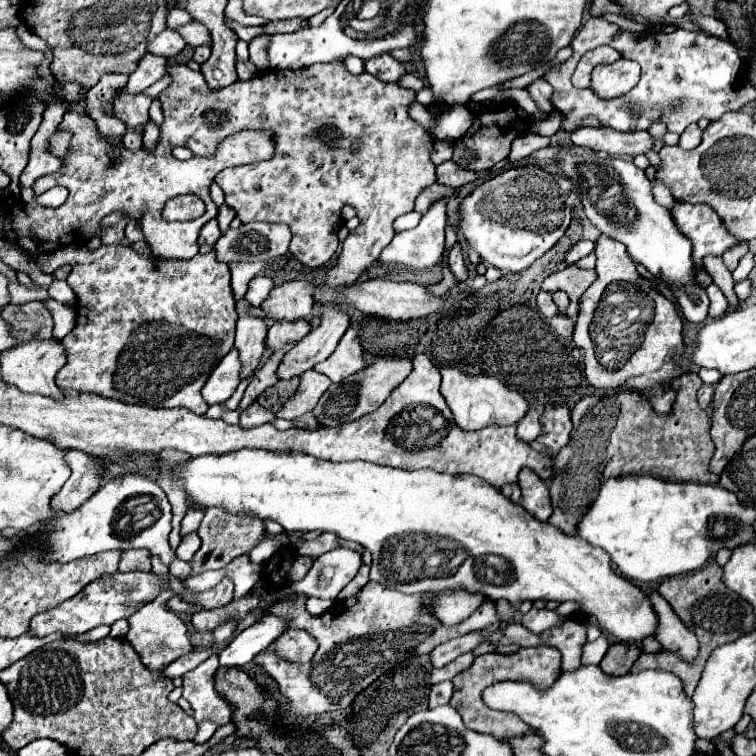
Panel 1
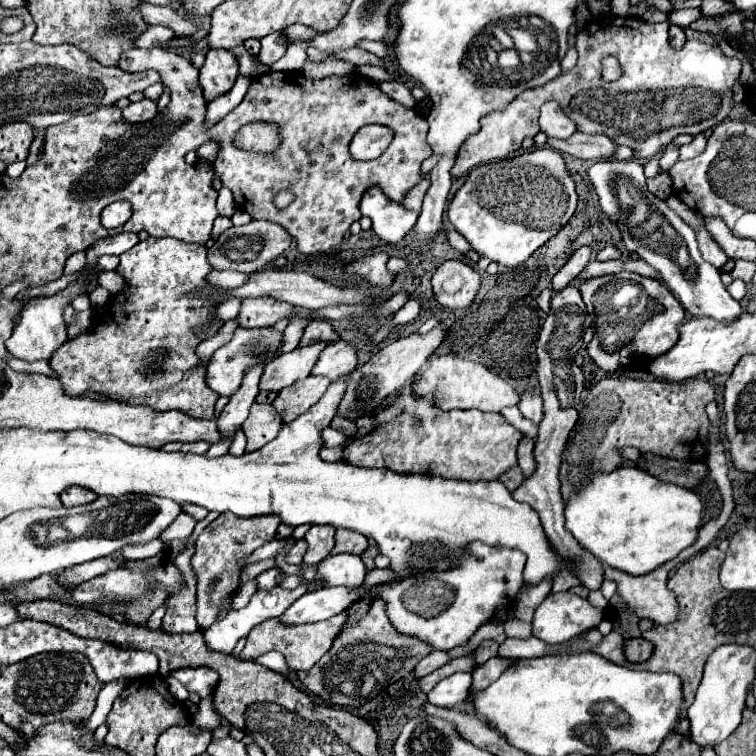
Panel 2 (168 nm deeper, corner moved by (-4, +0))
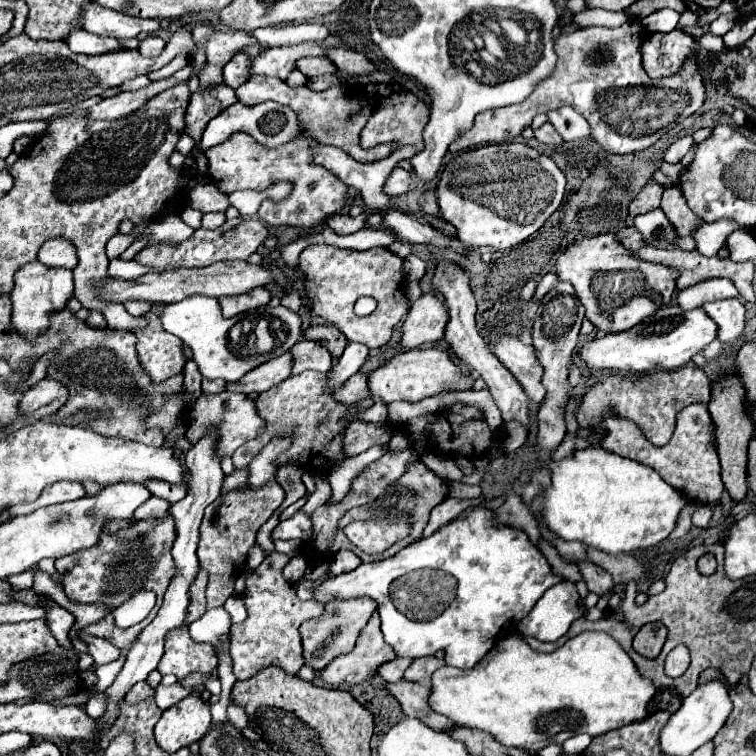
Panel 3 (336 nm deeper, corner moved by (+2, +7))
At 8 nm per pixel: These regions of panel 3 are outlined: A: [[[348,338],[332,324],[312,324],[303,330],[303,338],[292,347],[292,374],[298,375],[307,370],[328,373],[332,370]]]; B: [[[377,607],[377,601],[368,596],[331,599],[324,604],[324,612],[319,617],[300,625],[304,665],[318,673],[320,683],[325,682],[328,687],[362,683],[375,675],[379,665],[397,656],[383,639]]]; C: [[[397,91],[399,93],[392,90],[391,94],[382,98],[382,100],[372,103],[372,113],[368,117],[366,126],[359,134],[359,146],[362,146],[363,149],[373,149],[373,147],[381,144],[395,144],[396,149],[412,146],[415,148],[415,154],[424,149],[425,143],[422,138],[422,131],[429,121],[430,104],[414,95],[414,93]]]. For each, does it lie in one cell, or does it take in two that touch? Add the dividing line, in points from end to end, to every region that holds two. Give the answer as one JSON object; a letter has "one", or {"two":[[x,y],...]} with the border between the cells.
{"A":{"two":[[303,338],[315,340],[327,350],[331,356],[330,366],[332,368]]},"B":{"two":[[376,612],[369,617],[361,629],[353,648],[349,652],[336,656],[317,672]]},"C":"one"}

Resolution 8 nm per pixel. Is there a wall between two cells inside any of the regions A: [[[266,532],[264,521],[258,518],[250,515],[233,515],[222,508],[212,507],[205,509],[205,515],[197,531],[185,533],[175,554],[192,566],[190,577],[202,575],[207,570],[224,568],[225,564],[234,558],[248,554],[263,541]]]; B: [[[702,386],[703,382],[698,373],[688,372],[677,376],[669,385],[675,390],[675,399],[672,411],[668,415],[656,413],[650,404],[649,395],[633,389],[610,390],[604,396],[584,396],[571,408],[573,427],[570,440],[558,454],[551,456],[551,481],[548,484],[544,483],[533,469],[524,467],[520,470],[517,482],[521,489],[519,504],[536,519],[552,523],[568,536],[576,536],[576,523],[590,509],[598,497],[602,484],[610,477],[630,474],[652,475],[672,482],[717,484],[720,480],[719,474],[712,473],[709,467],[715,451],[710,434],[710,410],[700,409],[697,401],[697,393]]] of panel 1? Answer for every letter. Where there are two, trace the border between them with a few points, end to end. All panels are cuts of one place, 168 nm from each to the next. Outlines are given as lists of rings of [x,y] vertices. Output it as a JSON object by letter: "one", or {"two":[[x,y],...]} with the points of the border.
{"A":{"two":[[197,531],[200,545],[188,562]]},"B":{"two":[[548,484],[550,500],[550,516],[548,520]]}}

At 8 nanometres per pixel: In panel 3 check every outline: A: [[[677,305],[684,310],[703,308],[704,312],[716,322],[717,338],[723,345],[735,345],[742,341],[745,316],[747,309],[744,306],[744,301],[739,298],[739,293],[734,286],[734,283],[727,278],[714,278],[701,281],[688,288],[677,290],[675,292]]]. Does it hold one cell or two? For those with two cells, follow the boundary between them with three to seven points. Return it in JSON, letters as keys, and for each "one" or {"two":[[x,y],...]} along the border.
{"A":{"two":[[738,298],[726,297],[724,299],[706,301],[702,305],[703,307]]}}

